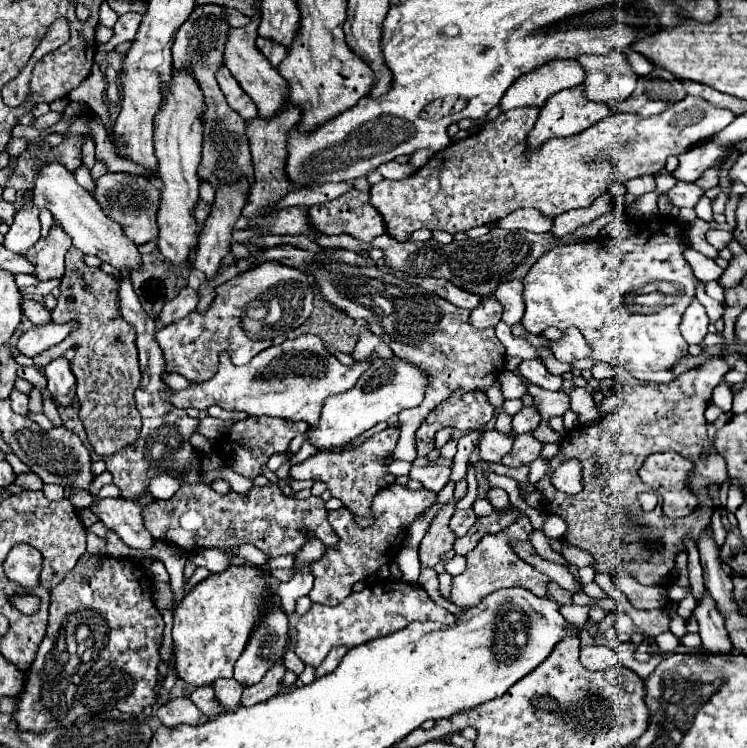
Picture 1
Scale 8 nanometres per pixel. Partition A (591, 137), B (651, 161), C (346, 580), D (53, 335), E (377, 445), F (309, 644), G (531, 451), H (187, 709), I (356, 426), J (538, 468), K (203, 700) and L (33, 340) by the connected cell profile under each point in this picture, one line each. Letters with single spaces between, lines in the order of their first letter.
A B
C
D L
E
F
G
H
I
J
K

